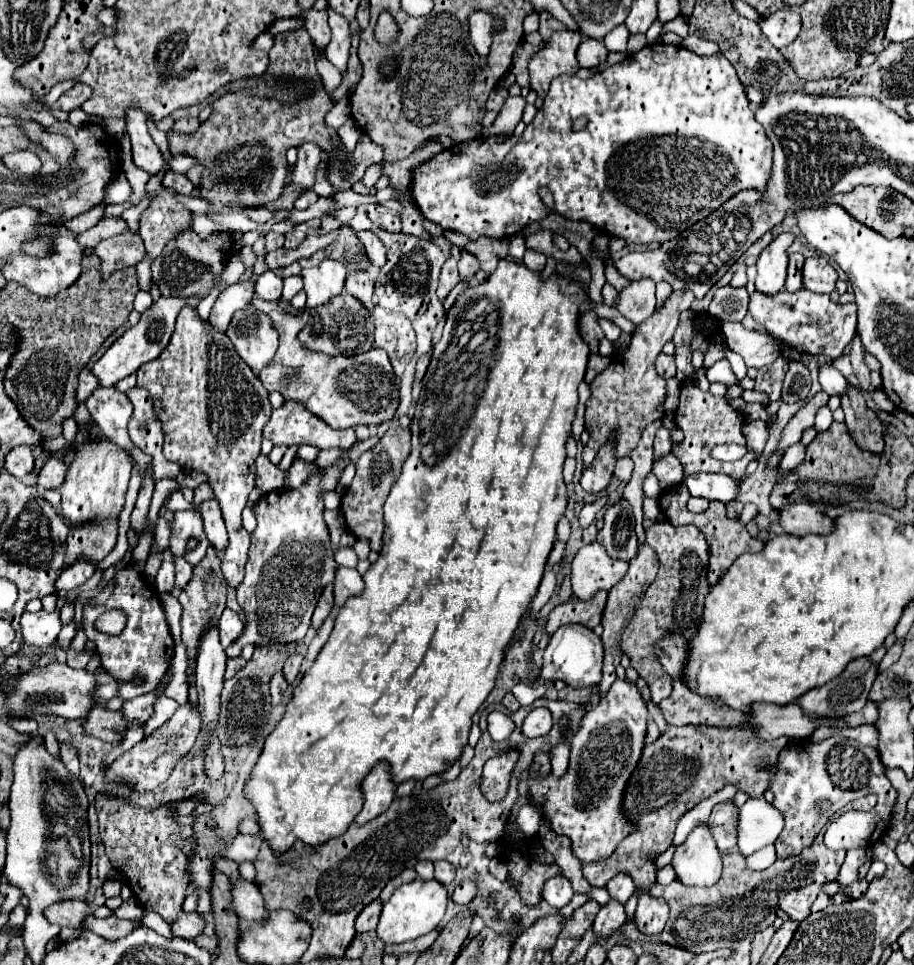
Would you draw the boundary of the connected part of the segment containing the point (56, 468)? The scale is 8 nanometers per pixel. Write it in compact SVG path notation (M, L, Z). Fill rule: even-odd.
M51 457L45 461L45 467L39 471L39 481L37 487L41 489L59 489L59 485L65 481L65 471L67 465L59 457Z

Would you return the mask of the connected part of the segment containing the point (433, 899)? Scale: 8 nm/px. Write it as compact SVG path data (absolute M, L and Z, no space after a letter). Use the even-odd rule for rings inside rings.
M415 879L407 885L401 885L383 905L377 933L385 943L403 943L409 939L417 939L419 935L425 935L439 925L439 921L445 915L445 907L447 907L447 889L443 883L439 883L437 879L431 881Z

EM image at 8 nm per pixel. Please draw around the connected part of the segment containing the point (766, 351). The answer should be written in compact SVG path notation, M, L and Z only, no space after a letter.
M723 323L723 333L731 351L739 353L745 359L747 367L761 369L771 365L779 351L785 347L783 341L773 339L765 333L749 331L741 323Z

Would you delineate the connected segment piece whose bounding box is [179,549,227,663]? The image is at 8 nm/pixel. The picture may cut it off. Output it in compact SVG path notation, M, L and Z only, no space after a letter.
M207 551L205 559L193 569L193 579L185 585L185 589L179 595L179 601L183 605L183 617L181 617L181 631L183 631L183 643L187 647L189 663L195 659L197 651L197 639L201 637L201 631L215 623L223 609L225 609L225 593L227 593L227 581L221 573L221 559L217 557L217 551Z

